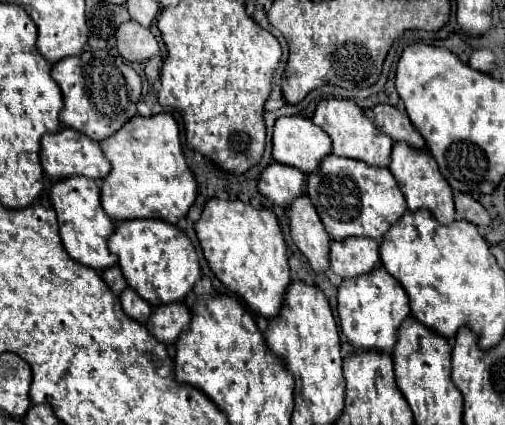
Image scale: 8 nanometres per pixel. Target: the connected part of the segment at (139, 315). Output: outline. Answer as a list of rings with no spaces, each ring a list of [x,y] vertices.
[[[130,287],[124,289],[124,293],[120,295],[120,301],[122,301],[124,313],[130,319],[134,319],[138,323],[146,323],[148,321],[150,313],[152,313],[152,305],[148,301],[144,301],[134,289],[130,289]]]

